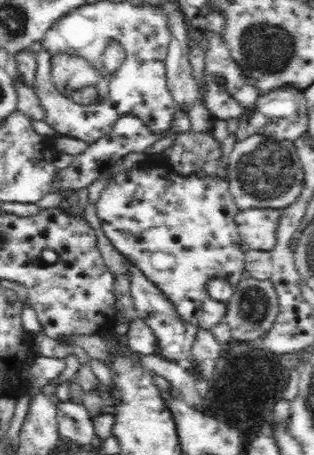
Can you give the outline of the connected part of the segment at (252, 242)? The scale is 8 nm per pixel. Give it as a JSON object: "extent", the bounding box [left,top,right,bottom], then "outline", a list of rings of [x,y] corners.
{"extent":[235,208,280,251],"outline":[[[247,208],[238,210],[235,221],[242,243],[249,249],[270,251],[277,246],[277,227],[280,214],[273,208]]]}

